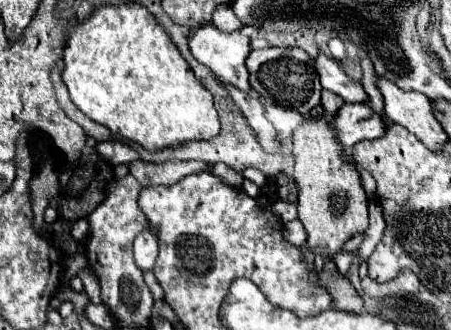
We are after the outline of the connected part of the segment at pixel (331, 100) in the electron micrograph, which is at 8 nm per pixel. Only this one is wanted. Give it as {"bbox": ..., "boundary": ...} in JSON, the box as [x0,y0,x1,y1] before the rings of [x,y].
{"bbox":[320,91,344,117],"boundary":[[[322,91],[320,105],[322,105],[326,117],[330,117],[330,115],[332,115],[332,113],[342,105],[342,103],[344,103],[344,101],[342,101],[338,95],[334,95],[334,93],[330,93],[330,91]]]}

